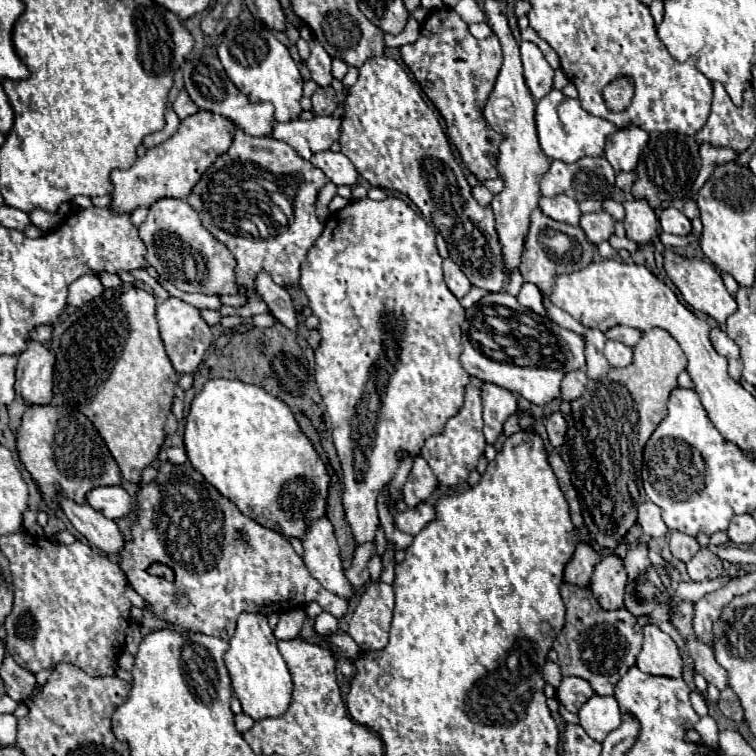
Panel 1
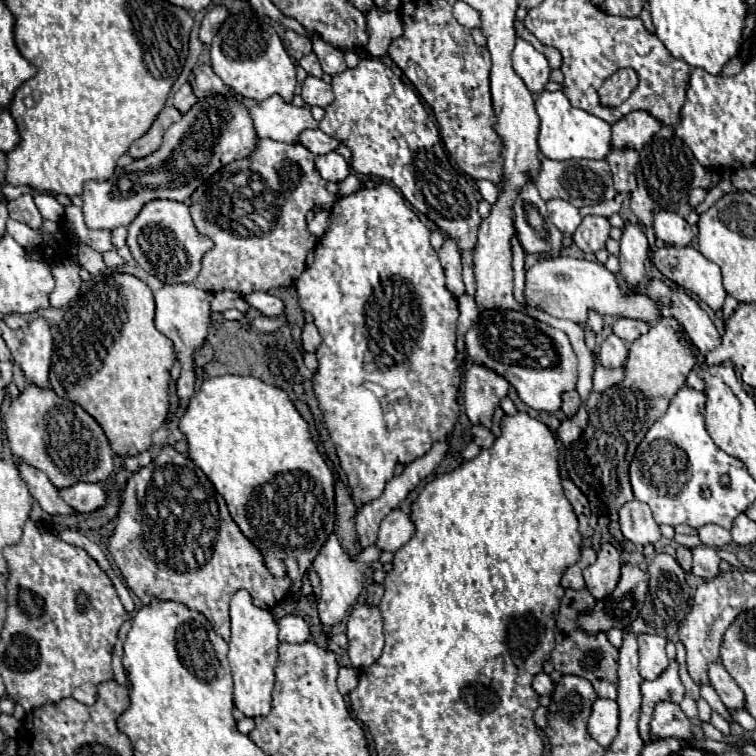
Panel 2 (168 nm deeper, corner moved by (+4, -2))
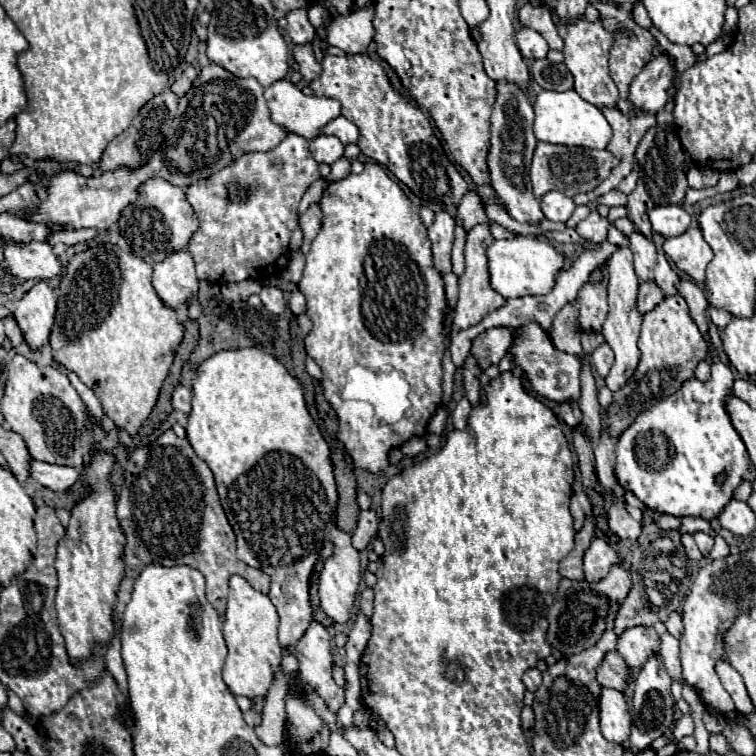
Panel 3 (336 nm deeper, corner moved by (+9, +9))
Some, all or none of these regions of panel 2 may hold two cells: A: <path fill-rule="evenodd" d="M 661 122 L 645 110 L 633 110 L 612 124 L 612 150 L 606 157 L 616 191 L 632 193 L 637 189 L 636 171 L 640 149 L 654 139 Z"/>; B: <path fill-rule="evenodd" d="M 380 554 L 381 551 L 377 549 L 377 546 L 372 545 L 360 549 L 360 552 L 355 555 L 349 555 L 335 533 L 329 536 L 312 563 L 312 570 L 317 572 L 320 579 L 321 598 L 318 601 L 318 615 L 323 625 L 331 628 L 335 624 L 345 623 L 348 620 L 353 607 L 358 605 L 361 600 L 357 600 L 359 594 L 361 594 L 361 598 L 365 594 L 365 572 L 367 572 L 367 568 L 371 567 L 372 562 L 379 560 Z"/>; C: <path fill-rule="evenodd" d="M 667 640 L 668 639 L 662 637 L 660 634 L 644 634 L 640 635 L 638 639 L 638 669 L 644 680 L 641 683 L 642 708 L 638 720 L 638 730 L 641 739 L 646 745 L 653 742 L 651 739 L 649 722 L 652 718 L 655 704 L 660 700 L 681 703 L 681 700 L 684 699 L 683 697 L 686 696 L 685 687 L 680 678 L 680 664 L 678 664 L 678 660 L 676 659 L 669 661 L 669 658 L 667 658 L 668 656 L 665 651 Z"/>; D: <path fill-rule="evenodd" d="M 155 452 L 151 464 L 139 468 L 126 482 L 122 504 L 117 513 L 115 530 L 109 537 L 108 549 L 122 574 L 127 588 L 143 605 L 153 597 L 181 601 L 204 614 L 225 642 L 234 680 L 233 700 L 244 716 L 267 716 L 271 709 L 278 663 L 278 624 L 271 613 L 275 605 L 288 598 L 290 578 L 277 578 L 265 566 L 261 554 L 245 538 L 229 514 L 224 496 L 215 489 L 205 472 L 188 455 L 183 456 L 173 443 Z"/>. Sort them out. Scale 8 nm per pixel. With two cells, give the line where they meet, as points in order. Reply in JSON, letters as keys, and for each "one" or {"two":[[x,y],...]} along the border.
{"A":{"two":[[612,147],[632,147],[639,150]]},"B":"one","C":{"two":[[669,661],[668,666],[657,677],[644,681]]},"D":{"two":[[270,611],[256,605],[248,592],[240,588],[229,601],[228,641]]}}

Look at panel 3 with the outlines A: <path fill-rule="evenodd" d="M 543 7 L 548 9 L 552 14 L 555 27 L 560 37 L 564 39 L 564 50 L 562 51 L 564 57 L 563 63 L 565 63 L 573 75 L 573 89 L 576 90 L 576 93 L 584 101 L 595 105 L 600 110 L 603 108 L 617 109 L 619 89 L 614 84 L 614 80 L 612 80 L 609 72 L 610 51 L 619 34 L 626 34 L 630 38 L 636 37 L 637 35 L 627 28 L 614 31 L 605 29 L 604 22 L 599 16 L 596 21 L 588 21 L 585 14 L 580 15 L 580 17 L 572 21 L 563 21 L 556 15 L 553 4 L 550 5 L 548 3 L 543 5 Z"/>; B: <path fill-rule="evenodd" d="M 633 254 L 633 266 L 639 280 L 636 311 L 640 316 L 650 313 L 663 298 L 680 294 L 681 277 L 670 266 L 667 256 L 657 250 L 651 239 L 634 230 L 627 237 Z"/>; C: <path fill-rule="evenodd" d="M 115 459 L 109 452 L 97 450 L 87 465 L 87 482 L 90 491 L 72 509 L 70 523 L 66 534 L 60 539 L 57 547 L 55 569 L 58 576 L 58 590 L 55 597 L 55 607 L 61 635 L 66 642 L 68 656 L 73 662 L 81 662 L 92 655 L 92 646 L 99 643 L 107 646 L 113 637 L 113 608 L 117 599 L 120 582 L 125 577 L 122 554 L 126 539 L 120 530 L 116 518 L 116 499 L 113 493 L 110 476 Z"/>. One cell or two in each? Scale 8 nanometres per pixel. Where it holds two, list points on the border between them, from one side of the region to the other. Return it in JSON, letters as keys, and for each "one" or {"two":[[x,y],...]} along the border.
{"A":"one","B":{"two":[[639,284],[644,281],[651,282],[658,289],[662,298]]},"C":"one"}

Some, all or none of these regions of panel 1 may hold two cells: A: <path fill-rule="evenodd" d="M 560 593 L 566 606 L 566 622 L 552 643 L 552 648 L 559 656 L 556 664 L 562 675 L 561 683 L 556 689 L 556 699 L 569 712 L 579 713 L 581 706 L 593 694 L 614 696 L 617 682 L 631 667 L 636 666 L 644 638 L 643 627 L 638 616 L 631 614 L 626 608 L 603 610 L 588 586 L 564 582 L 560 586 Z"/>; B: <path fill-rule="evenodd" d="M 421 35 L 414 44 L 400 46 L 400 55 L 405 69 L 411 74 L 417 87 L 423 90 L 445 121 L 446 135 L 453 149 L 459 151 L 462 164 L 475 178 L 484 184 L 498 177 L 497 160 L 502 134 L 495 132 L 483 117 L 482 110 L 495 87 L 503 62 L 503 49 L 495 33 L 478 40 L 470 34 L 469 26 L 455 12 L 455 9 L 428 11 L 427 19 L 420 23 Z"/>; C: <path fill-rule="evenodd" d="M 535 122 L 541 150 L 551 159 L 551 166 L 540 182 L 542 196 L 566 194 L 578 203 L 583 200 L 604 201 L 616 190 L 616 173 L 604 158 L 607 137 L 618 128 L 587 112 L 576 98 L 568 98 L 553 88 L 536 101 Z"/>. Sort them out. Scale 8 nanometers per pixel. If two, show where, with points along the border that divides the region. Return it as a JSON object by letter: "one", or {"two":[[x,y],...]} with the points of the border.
{"A":{"two":[[562,677],[567,675],[582,677],[594,693]]},"B":"one","C":{"two":[[603,155],[581,157],[571,162],[560,159],[551,160]]}}

